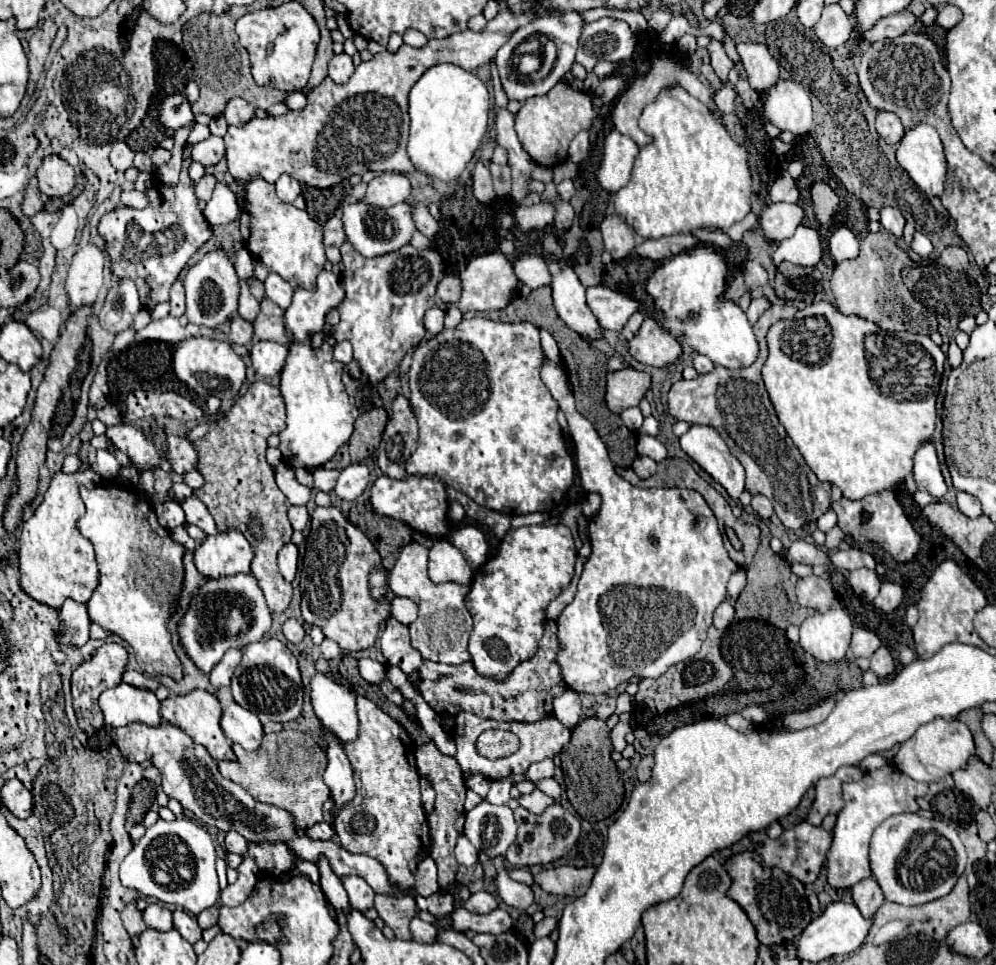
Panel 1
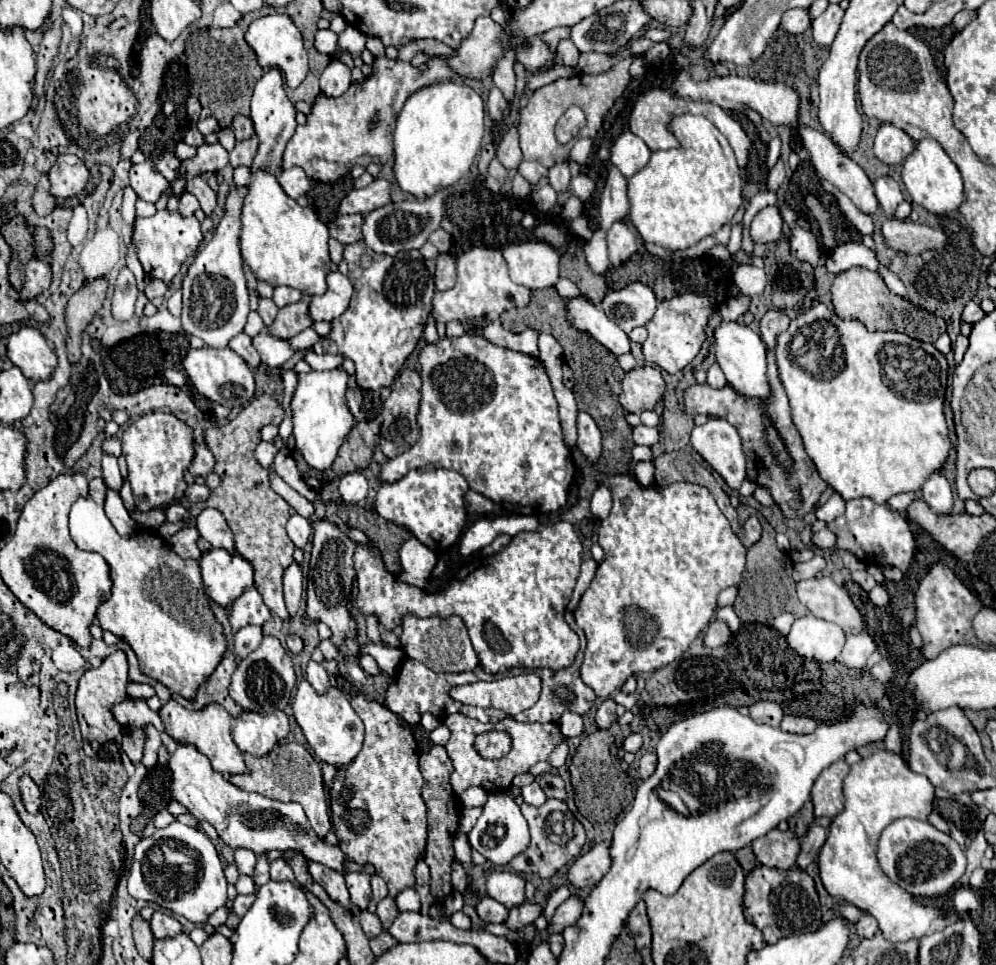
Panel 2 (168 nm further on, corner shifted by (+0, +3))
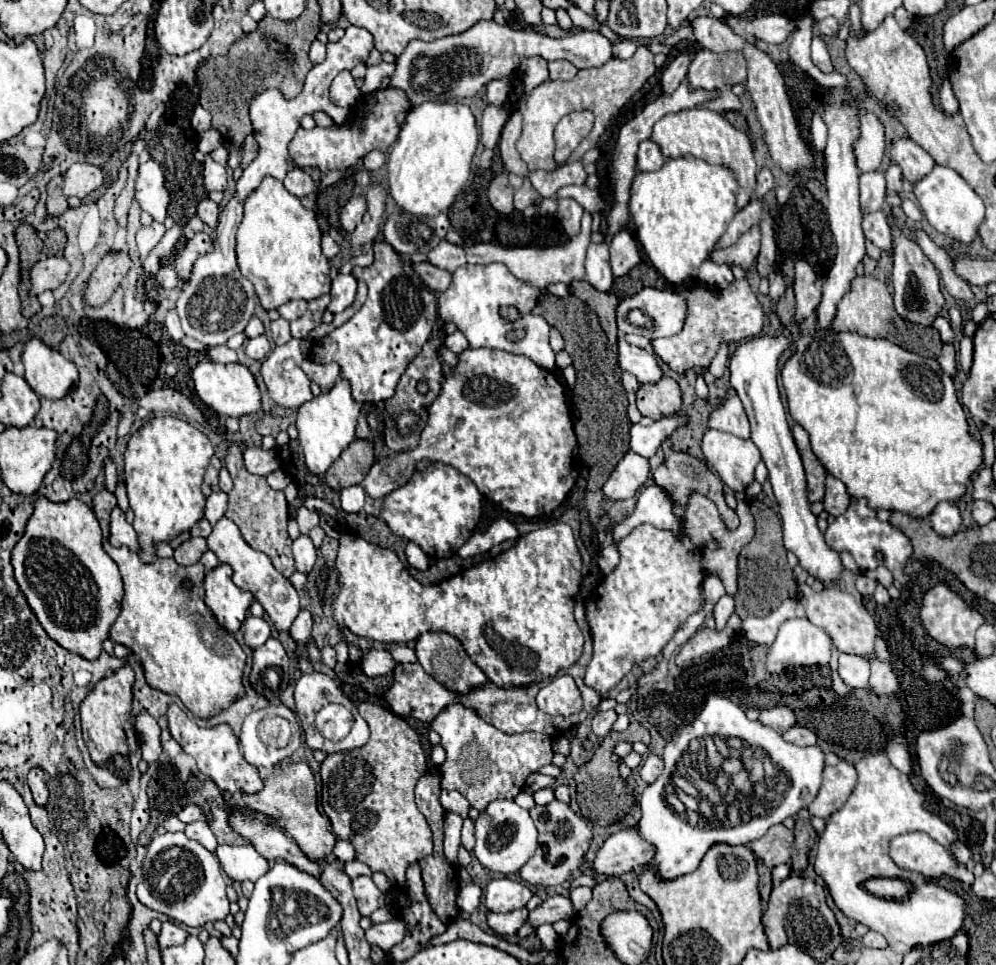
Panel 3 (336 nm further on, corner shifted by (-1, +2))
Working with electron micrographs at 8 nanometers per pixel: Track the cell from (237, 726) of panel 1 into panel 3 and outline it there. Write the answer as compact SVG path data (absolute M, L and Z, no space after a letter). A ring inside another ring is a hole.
M277 704L270 705L264 709L253 711L251 715L247 715L247 719L243 721L243 727L241 727L241 735L239 735L239 747L243 751L243 757L253 765L253 767L273 767L273 765L279 765L283 759L287 759L293 751L297 751L299 747L299 737L301 737L301 731L299 731L299 721L297 721L297 715L285 707L285 705ZM273 717L281 717L285 719L285 723L281 723L281 729L279 729L279 737L269 737L269 733L263 733L261 725L265 719L273 719Z

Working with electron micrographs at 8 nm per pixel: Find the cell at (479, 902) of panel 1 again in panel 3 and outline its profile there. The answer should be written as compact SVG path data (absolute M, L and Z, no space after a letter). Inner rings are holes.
M517 909L509 913L493 913L487 911L487 923L495 933L501 935L515 935L517 929L527 921L527 909Z

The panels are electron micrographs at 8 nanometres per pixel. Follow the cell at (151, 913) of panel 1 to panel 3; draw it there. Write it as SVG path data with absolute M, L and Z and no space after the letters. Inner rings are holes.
M165 921L157 939L159 939L159 947L167 949L171 945L181 945L187 939L187 931L181 929L179 925L175 925L173 921Z

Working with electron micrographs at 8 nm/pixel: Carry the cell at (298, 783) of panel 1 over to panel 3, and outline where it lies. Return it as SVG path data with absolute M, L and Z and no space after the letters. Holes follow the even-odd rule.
M297 761L277 767L259 767L259 777L263 781L263 789L251 795L241 793L241 801L259 813L275 817L277 823L299 843L299 847L309 859L327 859L333 851L335 835L331 833L329 819L317 809L317 787L309 765Z

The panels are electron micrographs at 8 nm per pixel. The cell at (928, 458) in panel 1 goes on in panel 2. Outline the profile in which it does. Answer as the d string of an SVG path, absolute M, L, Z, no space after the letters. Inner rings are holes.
M932 474L928 478L928 482L922 488L922 500L938 516L944 516L944 514L950 514L952 512L954 498L952 498L952 490L950 490L950 484L944 478L944 474Z

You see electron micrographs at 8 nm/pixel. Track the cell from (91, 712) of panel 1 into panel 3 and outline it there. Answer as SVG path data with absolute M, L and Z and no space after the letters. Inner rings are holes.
M123 665L113 675L103 677L89 695L81 701L79 713L81 713L81 725L83 725L83 739L87 749L91 751L91 759L97 765L103 765L109 757L115 753L129 755L131 751L137 751L137 733L133 729L133 715L131 715L131 687L133 687L133 669L131 665Z

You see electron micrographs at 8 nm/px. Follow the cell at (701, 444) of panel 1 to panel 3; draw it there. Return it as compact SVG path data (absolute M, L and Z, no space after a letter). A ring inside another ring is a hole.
M709 429L703 435L701 449L709 465L733 491L743 491L753 481L753 471L761 461L759 449L751 439Z

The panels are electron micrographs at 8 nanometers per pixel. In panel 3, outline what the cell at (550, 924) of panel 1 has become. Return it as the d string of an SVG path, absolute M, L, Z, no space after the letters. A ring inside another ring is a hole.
M577 887L569 893L569 899L573 903L573 911L579 913L585 909L585 905L591 901L591 889L589 887Z

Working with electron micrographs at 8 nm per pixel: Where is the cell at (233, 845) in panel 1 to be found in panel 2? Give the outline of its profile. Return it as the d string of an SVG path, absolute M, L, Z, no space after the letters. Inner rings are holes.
M238 848L234 852L234 858L236 858L236 868L242 876L250 876L254 874L254 866L256 866L256 854L250 852L250 850L244 850L244 848Z

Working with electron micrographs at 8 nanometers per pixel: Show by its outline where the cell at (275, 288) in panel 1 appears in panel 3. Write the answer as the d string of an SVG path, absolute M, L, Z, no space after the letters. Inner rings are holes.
M295 299L295 301L289 301L289 303L281 305L277 311L279 311L279 315L285 317L287 321L293 321L293 319L301 317L301 315L305 313L305 309L307 309L307 301L303 301L303 299Z

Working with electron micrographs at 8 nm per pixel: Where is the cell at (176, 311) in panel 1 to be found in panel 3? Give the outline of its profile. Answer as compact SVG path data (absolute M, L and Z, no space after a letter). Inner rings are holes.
M171 309L169 313L167 313L167 321L165 321L165 327L167 327L167 331L169 331L169 335L171 335L171 339L177 343L181 337L183 337L183 329L181 329L181 321L179 321L179 315L177 315L177 311L175 309Z

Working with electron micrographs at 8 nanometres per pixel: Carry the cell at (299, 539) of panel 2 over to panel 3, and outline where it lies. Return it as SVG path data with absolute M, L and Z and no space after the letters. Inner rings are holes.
M299 535L293 541L293 555L295 555L295 563L297 563L299 571L309 573L313 569L315 553L317 553L317 549L315 549L315 545L313 545L309 535Z

